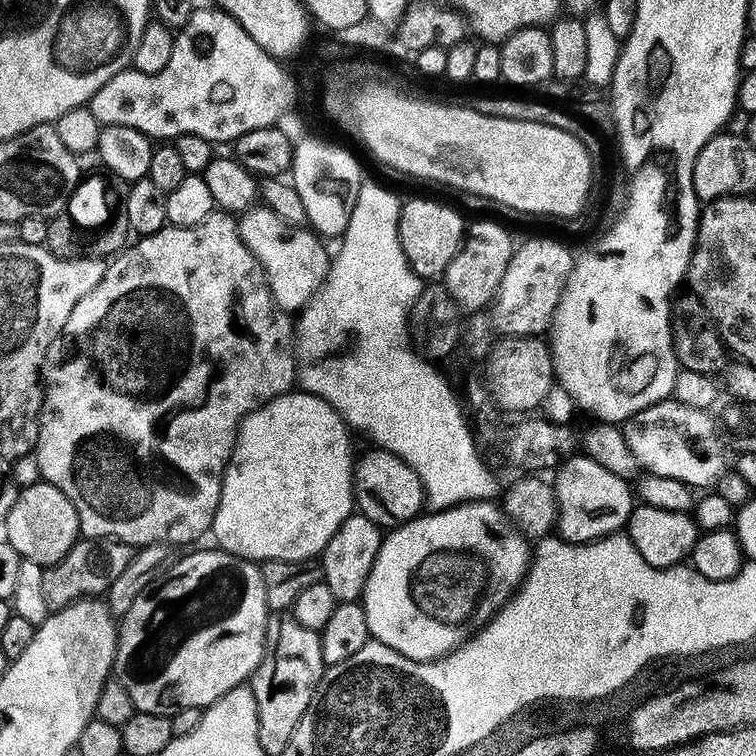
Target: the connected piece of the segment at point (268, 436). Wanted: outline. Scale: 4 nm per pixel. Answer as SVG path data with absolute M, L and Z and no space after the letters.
M285 392L251 412L240 424L236 449L224 471L220 501L210 529L211 535L216 535L215 543L223 551L253 562L319 557L342 522L354 512L351 434L350 425L339 409L313 392Z

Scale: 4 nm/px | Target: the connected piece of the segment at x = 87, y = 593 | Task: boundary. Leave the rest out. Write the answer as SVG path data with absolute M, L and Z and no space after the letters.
M77 539L61 560L43 569L42 597L49 613L62 610L73 600L103 597L114 578L118 578L118 574L130 566L133 551L133 545L121 544L118 540Z

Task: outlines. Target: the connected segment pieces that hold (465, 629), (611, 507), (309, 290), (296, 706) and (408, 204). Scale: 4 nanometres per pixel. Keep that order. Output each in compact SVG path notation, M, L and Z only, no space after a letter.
M468 500L427 514L391 529L381 539L362 597L369 637L414 660L439 660L485 628L520 586L530 561L529 541L513 528L499 503Z
M577 454L555 469L554 476L556 480L553 479L551 485L556 492L558 506L555 531L563 541L590 543L619 533L627 525L634 507L633 485L613 471L606 470L601 462L585 454Z
M253 206L238 220L242 242L264 267L268 288L276 305L289 314L299 313L313 300L324 285L330 267L330 252L324 249L325 241L307 227L290 226L274 214L274 210Z
M277 611L269 615L264 653L250 677L250 687L258 714L258 738L261 742L269 742L268 740L283 742L292 737L302 714L306 714L306 706L310 706L310 698L314 698L314 690L318 690L318 682L322 678L325 667L320 633L306 630L306 626L301 626L293 618L291 611Z
M407 200L400 205L400 221L398 222L398 238L402 242L402 254L406 254L406 262L418 274L421 281L439 281L444 271L450 266L454 254L458 254L460 245L464 242L466 235L466 220L463 220L448 204L439 204L436 200Z

